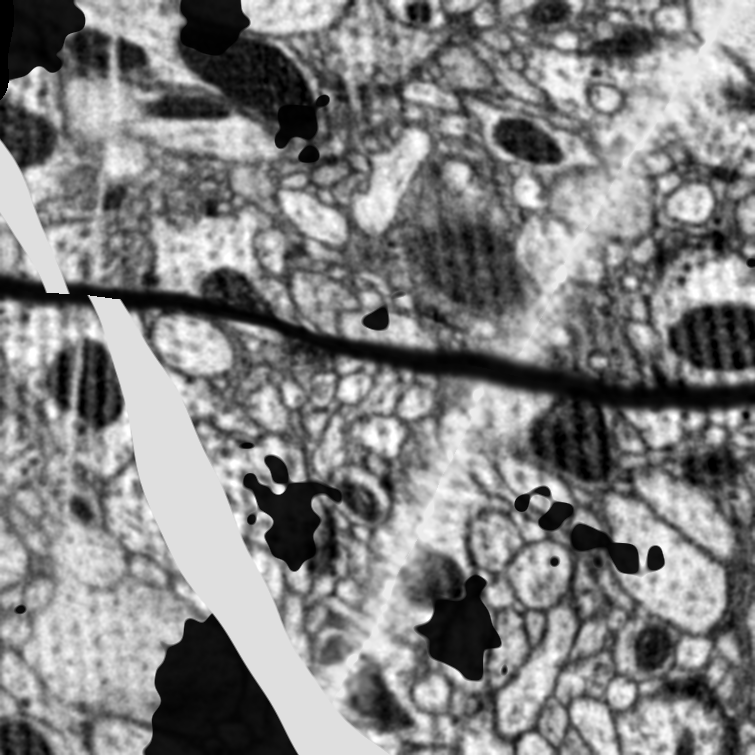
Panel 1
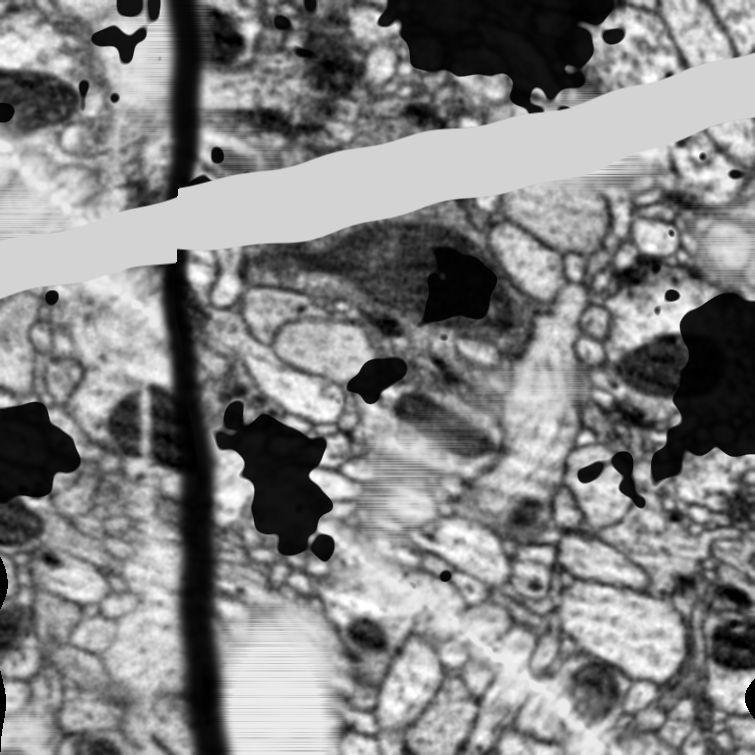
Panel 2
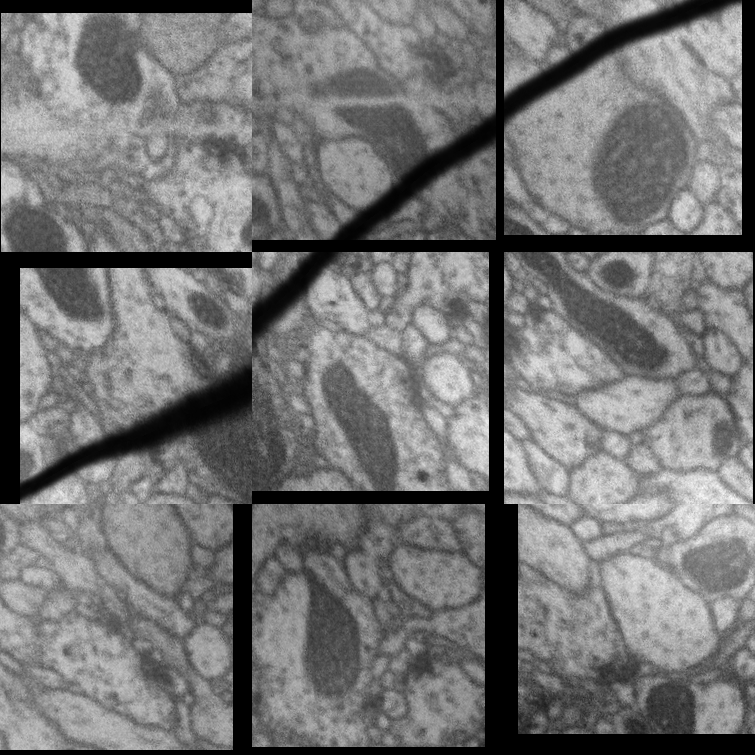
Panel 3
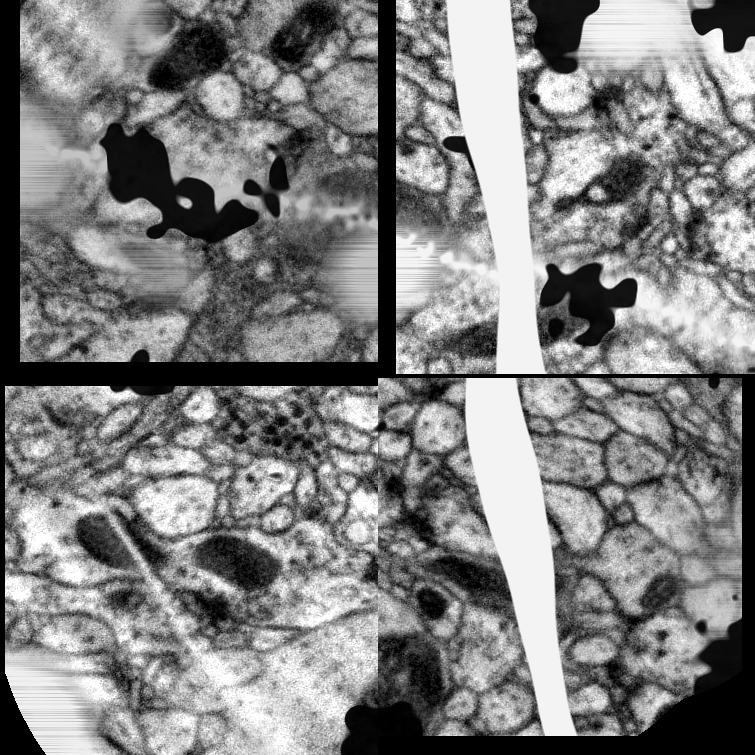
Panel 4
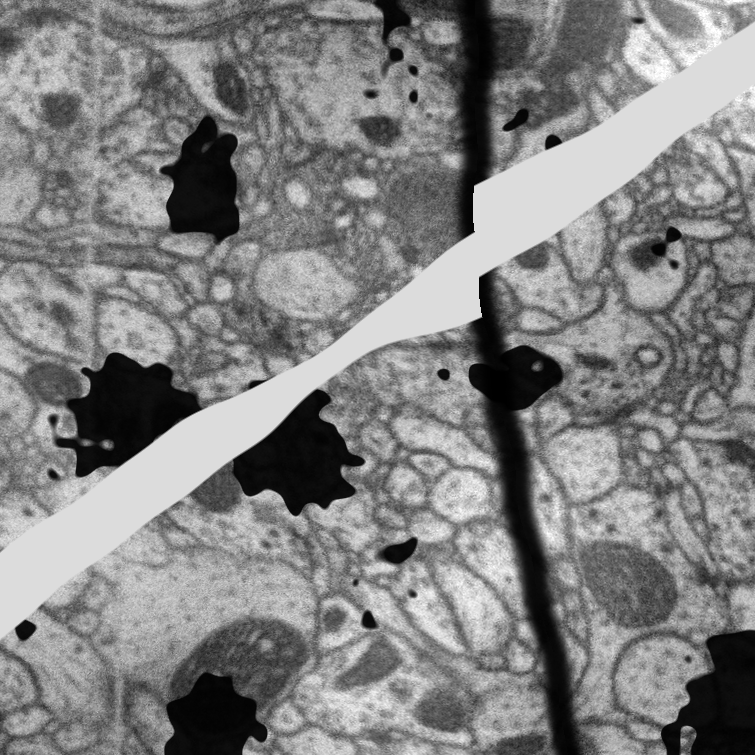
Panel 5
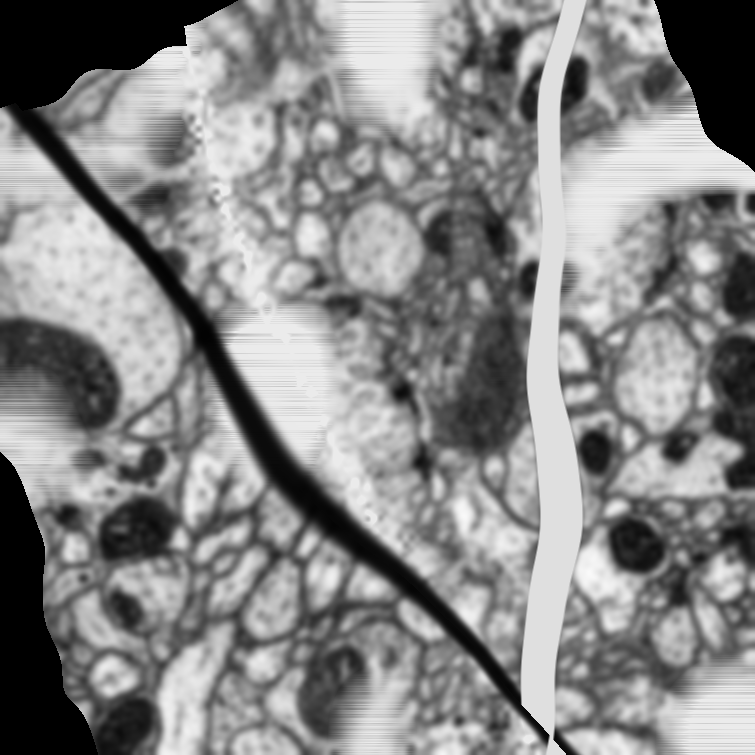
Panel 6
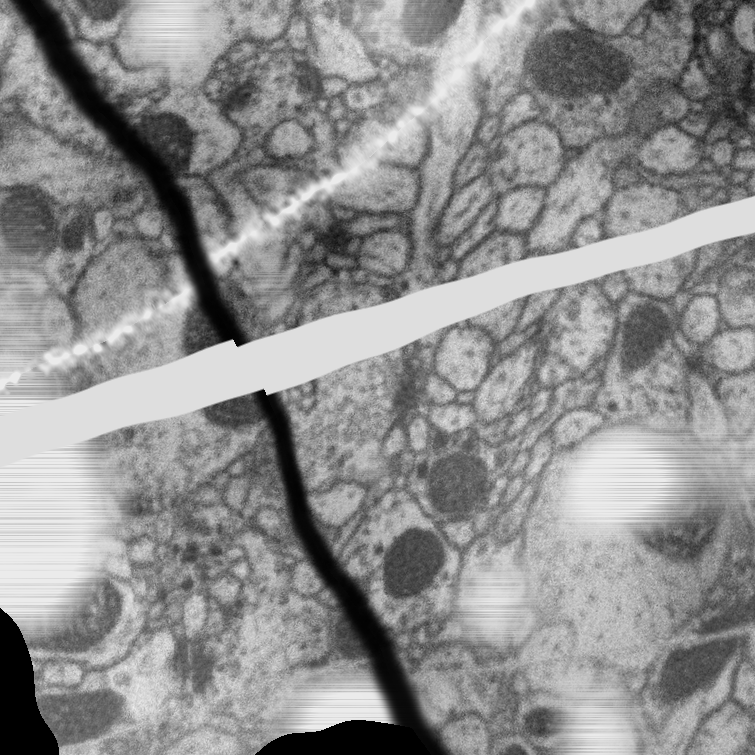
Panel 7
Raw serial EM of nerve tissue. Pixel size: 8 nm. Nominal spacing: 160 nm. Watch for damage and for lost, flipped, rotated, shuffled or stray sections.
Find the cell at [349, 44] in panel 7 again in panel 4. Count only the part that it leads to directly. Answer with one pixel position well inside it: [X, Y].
[696, 91]

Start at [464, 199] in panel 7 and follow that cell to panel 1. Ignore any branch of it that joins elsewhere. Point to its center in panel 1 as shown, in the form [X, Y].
[521, 707]

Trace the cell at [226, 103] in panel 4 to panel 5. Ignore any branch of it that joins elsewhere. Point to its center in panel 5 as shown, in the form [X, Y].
[440, 34]

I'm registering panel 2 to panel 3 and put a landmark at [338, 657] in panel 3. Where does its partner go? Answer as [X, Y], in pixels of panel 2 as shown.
[670, 375]

